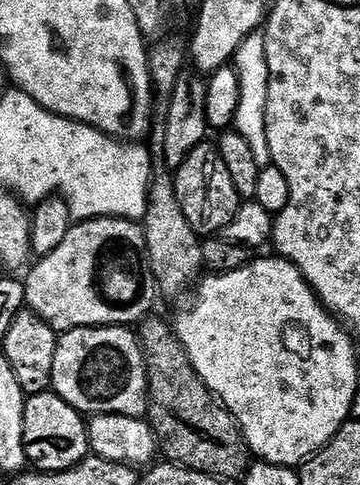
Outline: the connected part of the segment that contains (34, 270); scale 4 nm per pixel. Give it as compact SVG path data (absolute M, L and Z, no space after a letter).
M95 217L91 221L72 224L61 247L38 258L30 266L30 273L31 278L26 278L25 281L26 308L41 315L41 319L45 319L45 323L49 323L49 327L53 327L59 335L68 333L70 329L138 326L154 314L151 312L155 309L155 300L161 296L149 259L144 226L133 221L124 221L121 217Z

